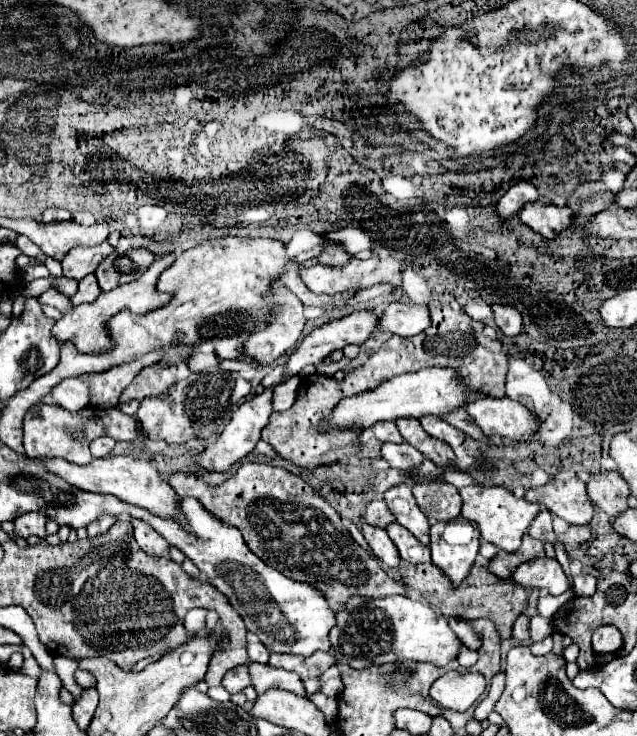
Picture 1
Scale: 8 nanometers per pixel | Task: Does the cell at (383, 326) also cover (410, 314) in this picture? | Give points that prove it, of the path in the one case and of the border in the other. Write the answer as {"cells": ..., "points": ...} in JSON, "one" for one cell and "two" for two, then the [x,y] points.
{"cells":"one","points":[[397,317]]}

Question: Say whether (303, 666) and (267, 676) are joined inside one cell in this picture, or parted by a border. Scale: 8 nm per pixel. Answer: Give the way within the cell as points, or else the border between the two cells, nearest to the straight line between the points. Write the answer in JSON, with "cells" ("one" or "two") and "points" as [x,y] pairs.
{"cells":"two","points":[[268,664],[271,667],[295,672],[301,678],[309,697]]}

